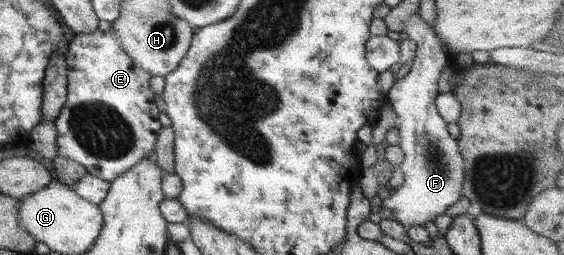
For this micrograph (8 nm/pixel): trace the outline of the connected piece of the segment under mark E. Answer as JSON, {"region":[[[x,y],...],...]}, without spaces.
{"region":[[[92,31],[74,36],[64,51],[67,63],[67,99],[54,124],[58,137],[58,157],[80,163],[88,174],[112,182],[140,161],[150,157],[155,148],[159,131],[163,128],[158,120],[160,109],[154,103],[155,93],[150,88],[153,75],[142,69],[124,51],[116,31]]]}

